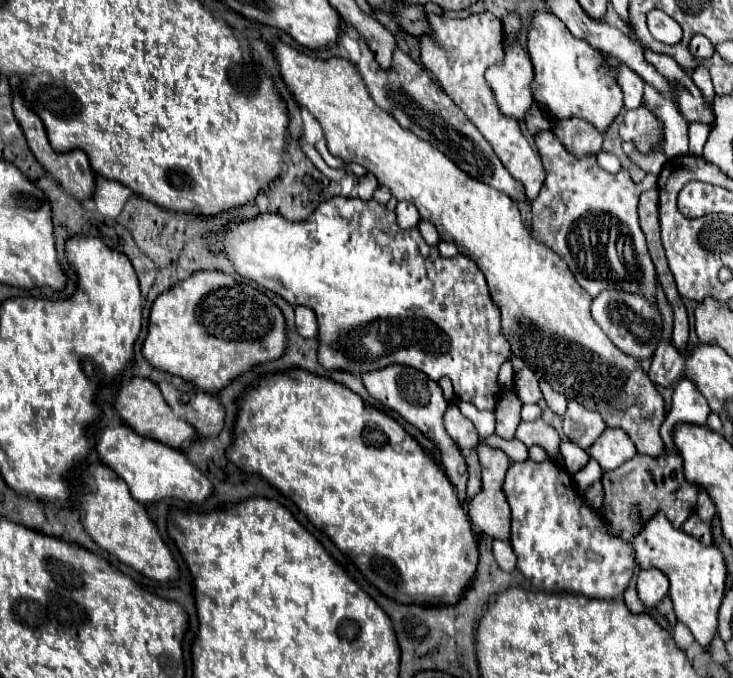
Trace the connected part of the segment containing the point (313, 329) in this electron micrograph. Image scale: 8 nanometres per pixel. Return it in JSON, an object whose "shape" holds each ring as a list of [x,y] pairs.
{"shape":[[[297,306],[295,308],[295,322],[297,322],[297,332],[303,338],[315,338],[317,336],[317,318],[315,312],[307,306]]]}

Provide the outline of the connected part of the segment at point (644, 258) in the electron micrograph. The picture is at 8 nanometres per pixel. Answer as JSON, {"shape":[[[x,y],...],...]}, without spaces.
{"shape":[[[539,132],[535,136],[537,150],[543,158],[543,166],[547,170],[545,184],[541,188],[539,198],[531,204],[533,210],[533,236],[549,246],[555,254],[559,254],[567,266],[571,268],[575,280],[583,284],[583,288],[595,298],[603,288],[627,288],[629,292],[643,292],[651,302],[655,302],[655,266],[647,252],[645,236],[641,232],[637,220],[637,204],[639,194],[657,186],[657,176],[647,174],[643,182],[635,184],[627,170],[619,170],[611,174],[603,170],[595,156],[575,156],[571,154],[561,140],[551,132]]]}

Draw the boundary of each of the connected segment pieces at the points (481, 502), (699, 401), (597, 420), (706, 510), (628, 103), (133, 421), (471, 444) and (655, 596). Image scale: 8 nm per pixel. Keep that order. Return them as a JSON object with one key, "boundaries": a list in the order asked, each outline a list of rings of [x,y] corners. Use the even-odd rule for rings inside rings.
{"boundaries":[[[[483,442],[479,444],[477,452],[479,452],[479,464],[481,464],[481,492],[469,502],[471,524],[485,536],[509,540],[511,520],[509,520],[509,504],[507,504],[507,498],[505,498],[505,492],[503,492],[503,480],[505,480],[505,472],[509,468],[511,460],[503,450],[491,448]]],[[[689,378],[679,380],[673,386],[673,406],[667,414],[663,426],[661,426],[661,438],[663,442],[673,442],[673,430],[681,424],[705,424],[707,416],[711,414],[711,408],[707,400],[701,396],[701,392],[695,388],[695,384]]],[[[575,400],[569,402],[567,412],[563,414],[563,432],[571,442],[587,450],[601,436],[605,428],[607,424],[603,422],[599,412],[587,410],[583,404]]],[[[701,488],[699,490],[699,502],[697,502],[697,514],[701,516],[701,520],[705,520],[705,522],[711,522],[711,518],[713,518],[713,514],[715,514],[715,504],[713,504],[713,500],[709,498],[709,494]]],[[[621,64],[617,68],[617,80],[619,86],[623,88],[625,108],[639,108],[639,104],[643,102],[643,86],[645,86],[641,76],[637,76],[635,72],[631,72],[631,68]]],[[[131,378],[129,384],[125,384],[115,400],[115,408],[121,414],[121,418],[127,422],[127,426],[131,426],[135,432],[139,432],[141,436],[159,440],[171,448],[181,448],[183,444],[191,444],[195,440],[199,440],[197,430],[191,424],[183,424],[183,420],[169,408],[169,404],[163,400],[161,390],[157,384],[153,384],[151,380],[145,378]]],[[[449,406],[445,410],[445,428],[447,428],[447,434],[451,436],[451,440],[461,448],[461,450],[471,450],[477,446],[479,442],[479,436],[477,436],[477,430],[475,426],[459,412],[457,406]]],[[[657,568],[639,570],[639,574],[637,574],[637,592],[639,592],[641,602],[645,606],[653,608],[653,606],[659,604],[659,600],[663,600],[663,596],[667,596],[669,580]]]]}

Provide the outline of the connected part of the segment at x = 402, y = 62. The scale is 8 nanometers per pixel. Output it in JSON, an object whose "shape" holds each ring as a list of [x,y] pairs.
{"shape":[[[359,40],[359,46],[361,46],[361,60],[357,64],[357,70],[363,76],[373,100],[381,108],[391,112],[391,116],[395,116],[395,120],[399,120],[399,124],[409,128],[415,136],[439,148],[469,176],[501,190],[503,194],[511,196],[517,202],[527,200],[523,184],[515,180],[507,172],[507,168],[503,168],[501,160],[495,156],[495,152],[491,152],[491,146],[487,144],[487,140],[483,140],[483,136],[475,132],[475,126],[467,120],[467,116],[463,116],[463,112],[459,112],[459,108],[455,108],[455,104],[451,104],[451,100],[447,100],[447,96],[443,96],[439,88],[435,88],[435,80],[427,76],[427,70],[423,66],[413,62],[405,52],[397,48],[393,56],[393,68],[379,70],[379,64],[371,56],[371,50],[367,48],[367,44]]]}

